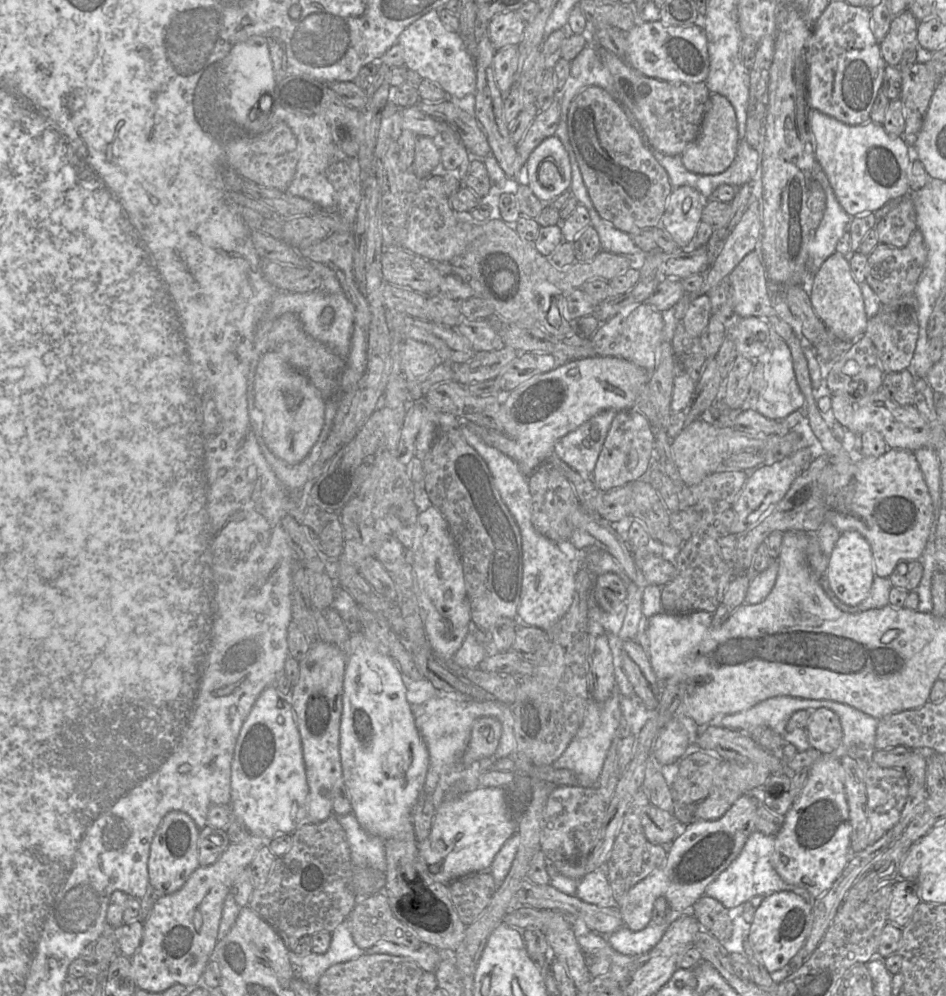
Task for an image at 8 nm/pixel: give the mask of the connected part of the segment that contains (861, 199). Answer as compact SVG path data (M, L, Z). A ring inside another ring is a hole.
M815 109L808 111L808 122L816 141L816 160L848 215L873 213L891 200L908 196L910 159L902 136L892 136L882 124L872 121L847 125Z

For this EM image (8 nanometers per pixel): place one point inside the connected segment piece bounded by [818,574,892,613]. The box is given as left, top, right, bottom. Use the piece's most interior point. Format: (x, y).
(878, 597)

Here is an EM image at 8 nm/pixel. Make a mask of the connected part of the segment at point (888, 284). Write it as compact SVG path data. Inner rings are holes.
M917 228L911 235L906 246L892 247L878 243L868 255L867 275L865 281L878 296L882 306L889 305L903 297L914 294L917 281L927 261L927 248L922 232Z

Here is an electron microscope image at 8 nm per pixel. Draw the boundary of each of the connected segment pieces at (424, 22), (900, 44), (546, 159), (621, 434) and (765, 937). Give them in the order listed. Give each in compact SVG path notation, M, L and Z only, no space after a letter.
M432 10L410 24L398 37L404 51L404 67L415 71L422 80L438 84L449 99L462 100L475 94L476 70L474 59L468 53L461 36L446 29L438 10Z
M909 9L894 16L887 35L880 43L881 55L887 65L899 66L904 52L917 48L918 24Z
M550 136L530 154L520 184L527 184L538 199L549 203L570 189L571 165L561 140Z
M636 408L618 411L614 417L591 478L601 492L632 483L644 477L654 450L654 435L644 414Z
M784 890L764 897L755 910L748 940L755 956L771 975L780 975L788 969L810 934L812 921L812 905L796 893Z

